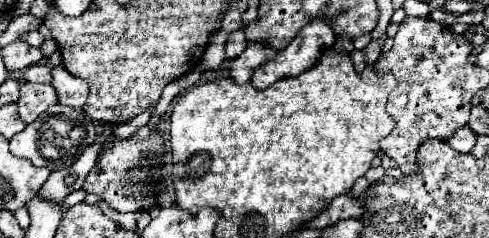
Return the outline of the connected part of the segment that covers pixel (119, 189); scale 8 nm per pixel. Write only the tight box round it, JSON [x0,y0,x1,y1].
[82,127,164,213]

